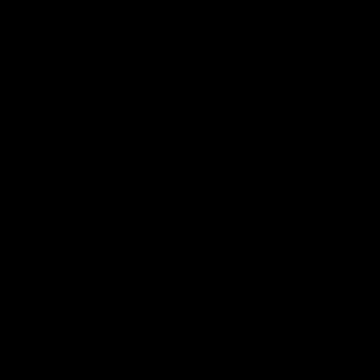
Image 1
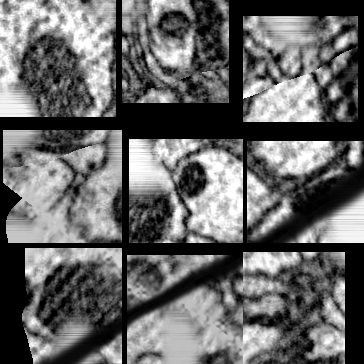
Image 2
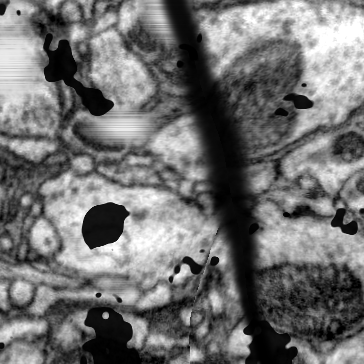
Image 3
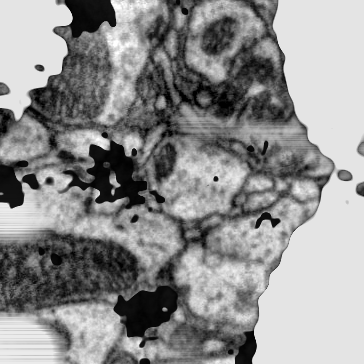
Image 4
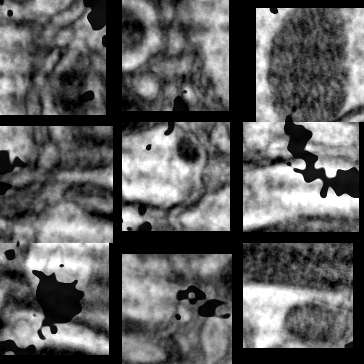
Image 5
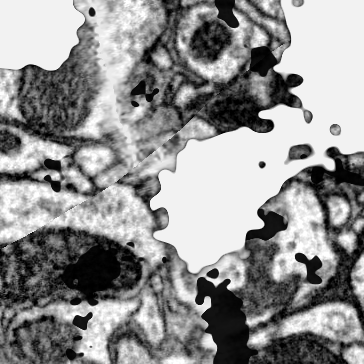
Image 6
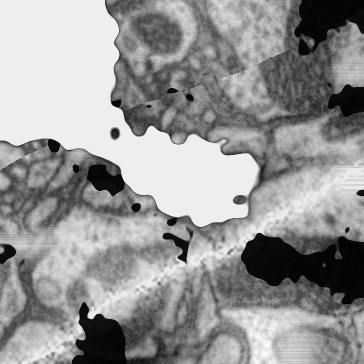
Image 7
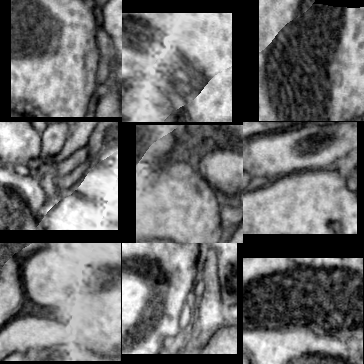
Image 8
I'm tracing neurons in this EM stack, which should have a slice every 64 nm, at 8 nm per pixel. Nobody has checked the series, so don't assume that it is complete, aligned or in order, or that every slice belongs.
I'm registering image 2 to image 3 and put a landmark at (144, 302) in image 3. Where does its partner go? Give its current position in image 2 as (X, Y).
(242, 311)

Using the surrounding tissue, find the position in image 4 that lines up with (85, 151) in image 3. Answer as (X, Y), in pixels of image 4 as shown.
(303, 177)

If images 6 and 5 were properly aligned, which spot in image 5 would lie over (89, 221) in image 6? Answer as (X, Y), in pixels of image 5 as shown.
(282, 208)

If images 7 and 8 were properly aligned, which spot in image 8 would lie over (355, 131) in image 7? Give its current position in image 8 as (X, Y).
(332, 146)

